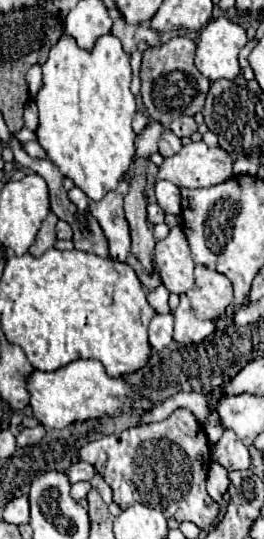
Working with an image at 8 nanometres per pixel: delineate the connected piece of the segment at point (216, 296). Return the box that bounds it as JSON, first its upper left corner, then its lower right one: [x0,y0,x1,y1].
[187,266,233,320]

